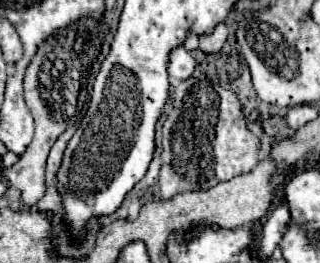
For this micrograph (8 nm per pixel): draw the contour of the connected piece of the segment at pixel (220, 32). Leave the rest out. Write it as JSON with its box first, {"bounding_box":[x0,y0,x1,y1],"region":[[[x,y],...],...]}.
{"bounding_box":[199,23,227,53],"region":[[[219,23],[213,29],[213,33],[199,37],[199,49],[203,53],[215,53],[215,51],[219,51],[223,47],[225,39],[227,39],[227,27],[225,27],[225,23]]]}

